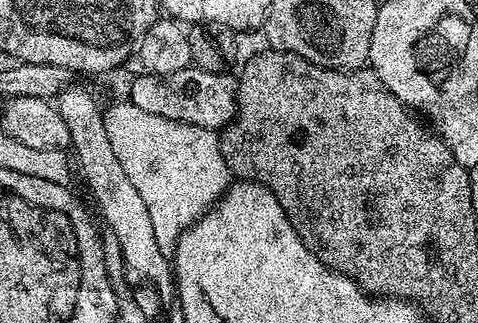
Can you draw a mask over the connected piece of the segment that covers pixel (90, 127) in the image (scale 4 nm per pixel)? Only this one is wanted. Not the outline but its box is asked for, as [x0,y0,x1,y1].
[55,85,175,304]

